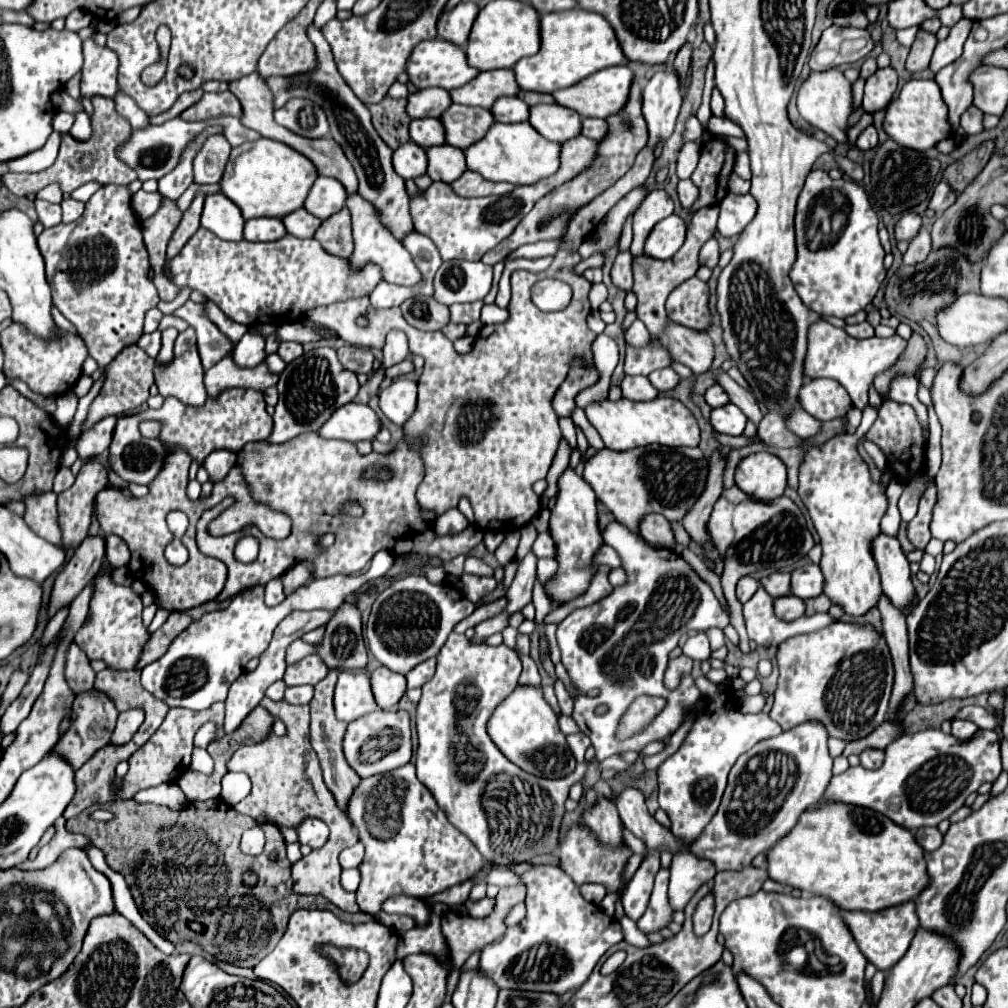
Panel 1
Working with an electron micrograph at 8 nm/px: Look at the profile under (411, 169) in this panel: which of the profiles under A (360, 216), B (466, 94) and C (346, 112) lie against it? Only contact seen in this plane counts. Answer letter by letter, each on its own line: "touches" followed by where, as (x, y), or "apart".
A: apart
B: apart
C: touches (394, 168)

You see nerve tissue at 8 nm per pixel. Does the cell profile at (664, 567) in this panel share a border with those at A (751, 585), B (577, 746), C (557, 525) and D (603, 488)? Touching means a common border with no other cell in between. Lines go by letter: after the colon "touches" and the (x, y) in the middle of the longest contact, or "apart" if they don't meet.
A: apart
B: touches (587, 736)
C: touches (602, 536)
D: touches (625, 526)

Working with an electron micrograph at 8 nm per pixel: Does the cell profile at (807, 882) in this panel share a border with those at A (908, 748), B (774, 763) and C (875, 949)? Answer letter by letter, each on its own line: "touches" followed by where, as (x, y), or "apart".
A: touches (873, 810)
B: touches (794, 826)
C: touches (879, 910)

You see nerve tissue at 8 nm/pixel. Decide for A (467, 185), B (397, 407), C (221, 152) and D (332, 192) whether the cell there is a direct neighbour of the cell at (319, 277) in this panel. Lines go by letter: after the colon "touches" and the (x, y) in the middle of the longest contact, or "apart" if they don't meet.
A: apart
B: apart
C: apart
D: apart

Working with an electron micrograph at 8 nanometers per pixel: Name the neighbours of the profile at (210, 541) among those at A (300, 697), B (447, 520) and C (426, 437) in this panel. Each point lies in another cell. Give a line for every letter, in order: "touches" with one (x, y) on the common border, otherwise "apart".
A: apart
B: touches (447, 534)
C: touches (423, 475)

